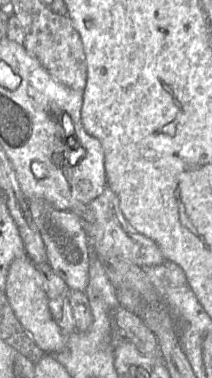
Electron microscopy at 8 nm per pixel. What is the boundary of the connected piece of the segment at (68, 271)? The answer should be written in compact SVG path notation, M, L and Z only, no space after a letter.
M29 199L28 207L44 242L47 263L70 289L85 292L89 283L89 239L77 213L55 209L45 199Z

